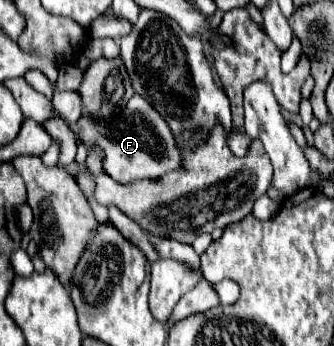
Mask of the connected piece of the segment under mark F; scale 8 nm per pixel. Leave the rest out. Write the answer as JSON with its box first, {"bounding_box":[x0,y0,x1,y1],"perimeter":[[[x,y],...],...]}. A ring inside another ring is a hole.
{"bounding_box":[69,93,183,183],"perimeter":[[[137,93],[131,105],[127,105],[125,111],[111,115],[111,119],[103,121],[95,115],[81,115],[73,125],[69,123],[69,127],[81,145],[85,145],[87,149],[97,145],[103,151],[103,169],[119,183],[133,183],[137,179],[157,179],[165,173],[181,169],[183,157],[175,147],[175,139],[169,125],[157,113],[157,109]]]}

